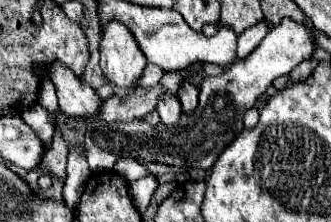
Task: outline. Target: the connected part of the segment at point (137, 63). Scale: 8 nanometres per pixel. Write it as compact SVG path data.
M110 23L100 41L100 67L110 85L134 91L144 73L146 57L136 47L130 31L120 23Z

